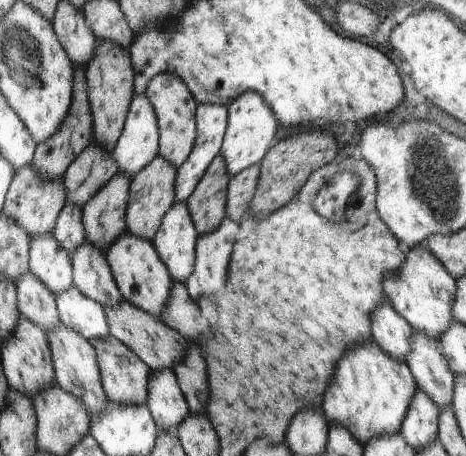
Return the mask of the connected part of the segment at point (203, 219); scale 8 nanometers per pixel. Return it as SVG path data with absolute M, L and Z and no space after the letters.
M217 155L191 198L186 200L199 235L217 230L225 220L229 182L224 156Z

